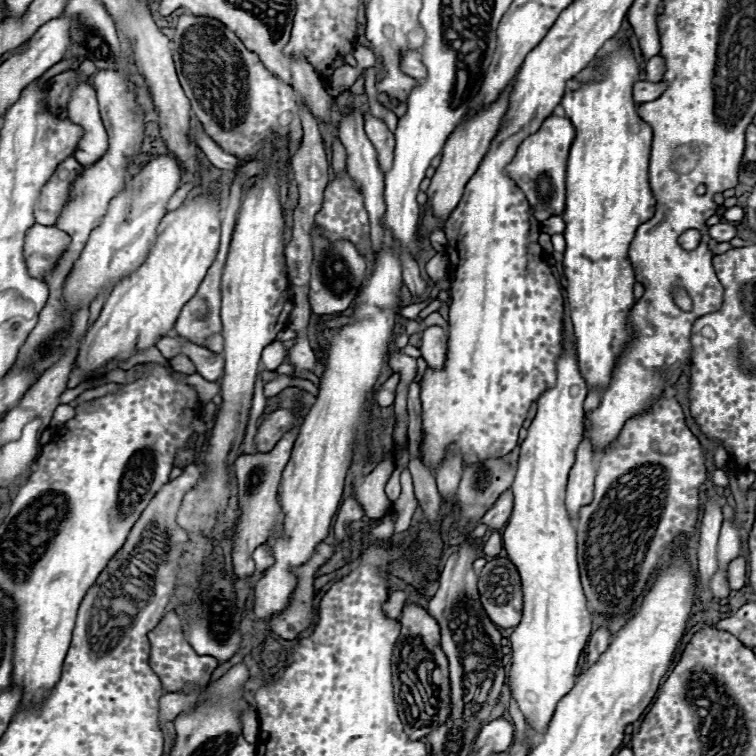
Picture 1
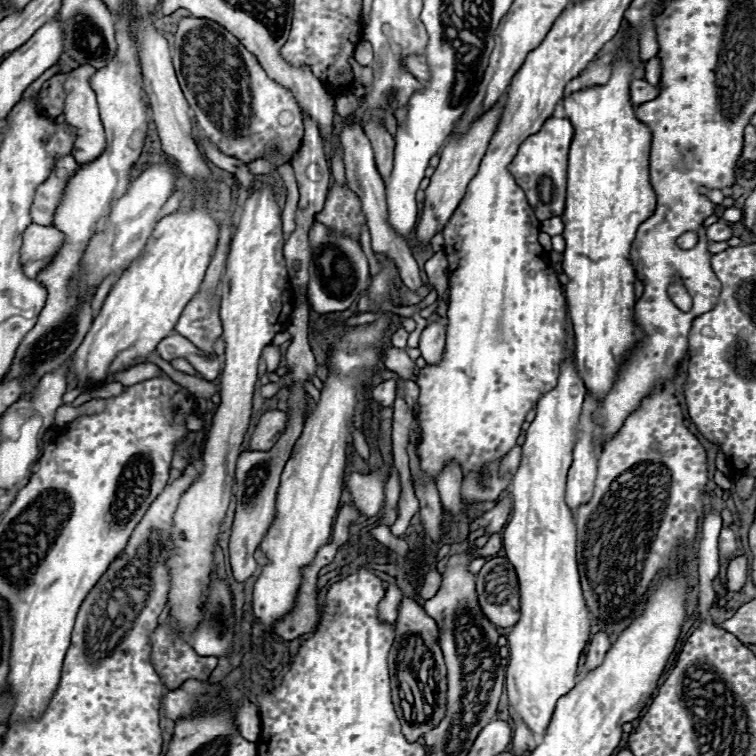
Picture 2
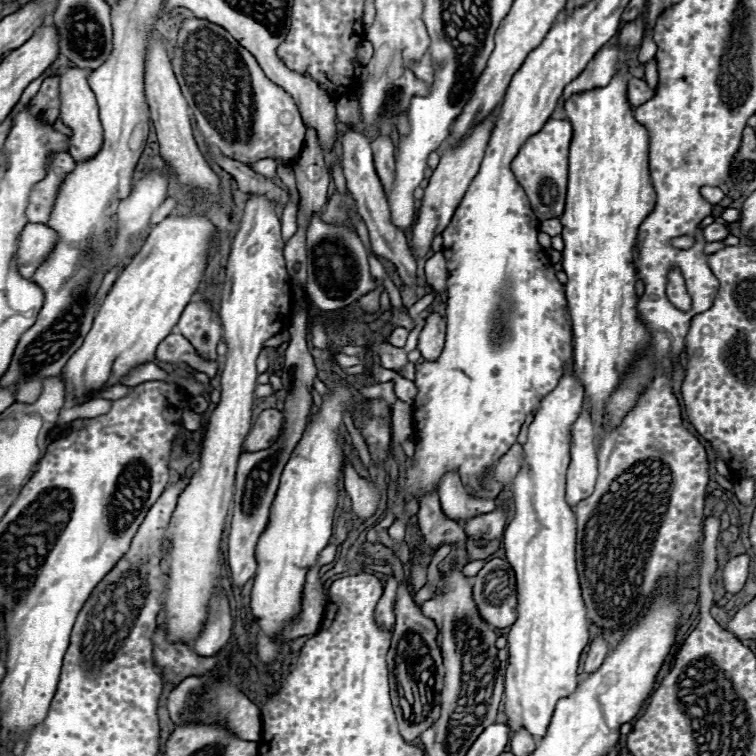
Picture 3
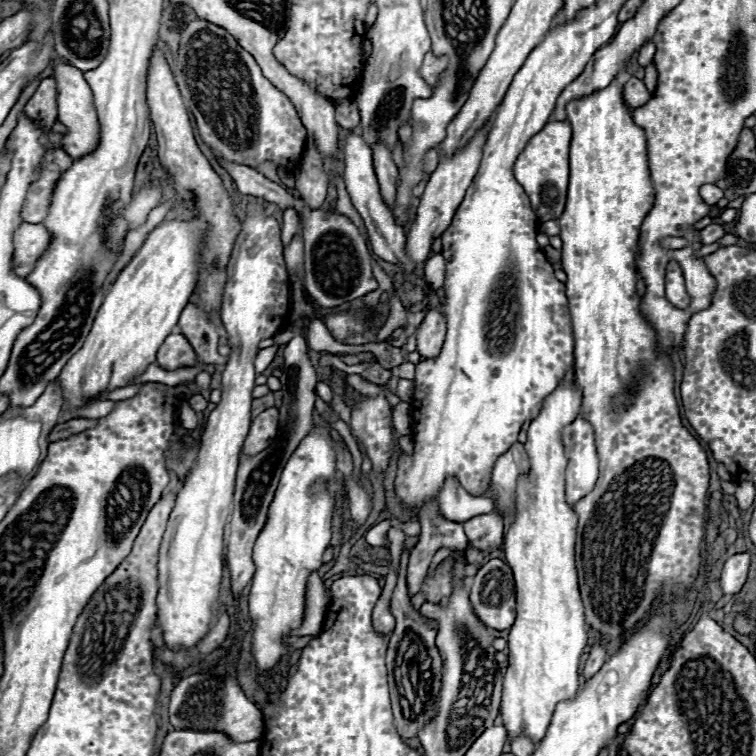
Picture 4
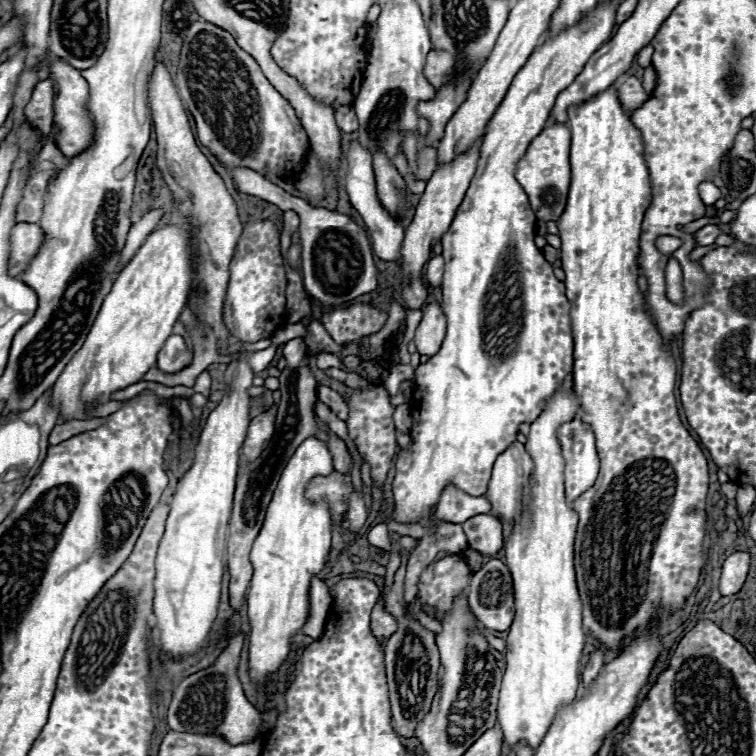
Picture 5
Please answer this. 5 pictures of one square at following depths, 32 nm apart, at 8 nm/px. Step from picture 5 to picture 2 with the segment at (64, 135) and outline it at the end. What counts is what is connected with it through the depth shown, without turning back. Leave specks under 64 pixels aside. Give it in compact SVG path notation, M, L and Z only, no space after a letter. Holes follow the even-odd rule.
M82 66L82 68L74 68L70 72L64 72L66 74L66 80L64 80L64 122L74 126L76 128L76 140L74 140L74 146L72 146L72 156L76 158L78 164L88 164L92 162L94 158L98 158L106 146L106 138L104 138L104 128L102 128L102 122L100 122L100 116L98 116L98 104L96 104L96 94L94 90L90 88L90 84L86 82L92 74L96 72L96 68L92 66Z

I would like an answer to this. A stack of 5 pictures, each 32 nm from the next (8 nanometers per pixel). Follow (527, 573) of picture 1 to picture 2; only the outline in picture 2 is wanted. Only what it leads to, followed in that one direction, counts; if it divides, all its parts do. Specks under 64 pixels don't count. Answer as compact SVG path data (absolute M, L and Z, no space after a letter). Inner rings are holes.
M568 358L560 366L558 386L538 400L536 418L526 432L526 442L522 444L522 462L510 484L510 492L514 498L514 512L502 534L506 558L516 568L520 584L520 620L512 626L512 632L508 634L508 648L510 648L510 664L506 670L508 710L514 710L520 716L520 720L530 728L530 732L536 736L546 734L556 702L576 686L578 658L590 640L590 618L584 604L576 564L576 522L572 510L564 502L566 472L572 464L572 448L576 444L576 424L582 412L584 396L586 388L582 378L576 374L574 358Z

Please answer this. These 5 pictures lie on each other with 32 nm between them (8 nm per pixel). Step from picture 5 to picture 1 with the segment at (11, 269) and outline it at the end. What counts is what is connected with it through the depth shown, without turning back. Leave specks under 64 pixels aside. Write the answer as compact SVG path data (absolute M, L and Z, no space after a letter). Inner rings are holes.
M34 224L24 238L24 260L26 270L32 278L40 278L54 268L70 238L56 226Z

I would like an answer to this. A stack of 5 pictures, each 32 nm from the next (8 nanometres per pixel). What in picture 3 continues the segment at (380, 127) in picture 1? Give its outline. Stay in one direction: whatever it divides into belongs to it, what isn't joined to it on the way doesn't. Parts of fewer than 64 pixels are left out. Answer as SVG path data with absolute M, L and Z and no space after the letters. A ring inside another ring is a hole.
M378 136L372 142L372 150L374 150L374 166L376 166L376 172L378 172L378 178L382 182L384 194L388 196L388 192L392 192L392 180L394 180L394 172L396 172L394 144L388 138Z

